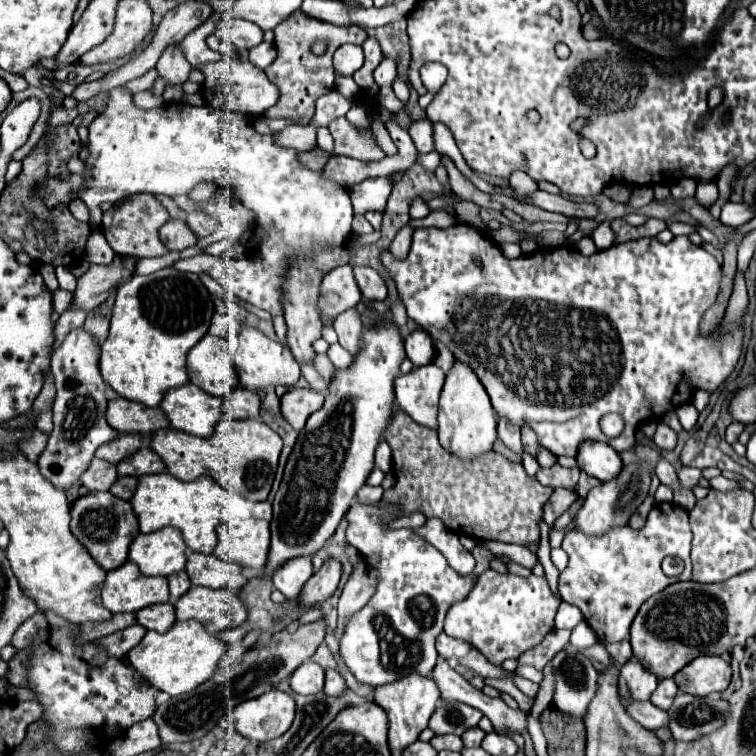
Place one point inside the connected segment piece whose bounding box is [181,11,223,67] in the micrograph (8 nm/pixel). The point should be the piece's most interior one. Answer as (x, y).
(197, 53)

